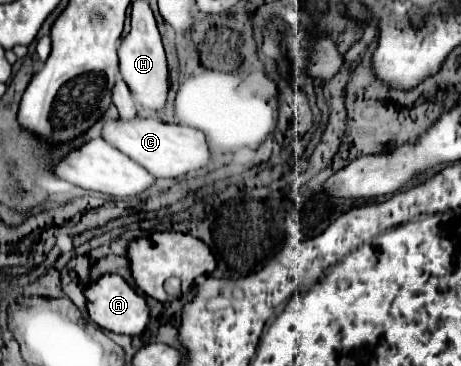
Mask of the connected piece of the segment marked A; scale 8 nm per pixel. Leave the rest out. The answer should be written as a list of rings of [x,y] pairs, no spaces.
[[[109,274],[99,278],[95,284],[91,284],[85,290],[87,296],[87,308],[89,308],[89,318],[115,334],[125,334],[125,336],[141,336],[145,328],[149,326],[149,306],[143,296],[139,296],[121,276]]]

